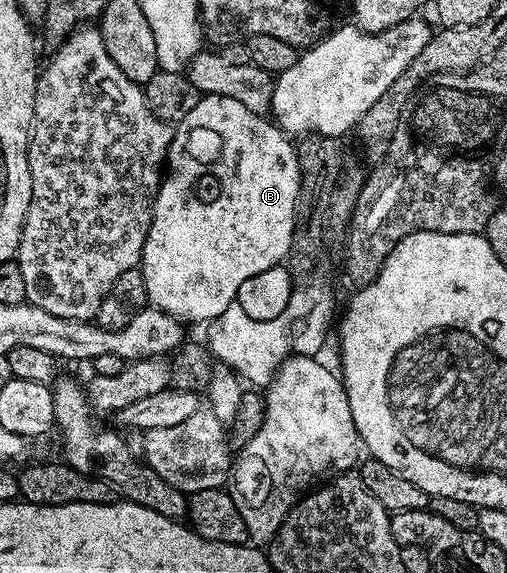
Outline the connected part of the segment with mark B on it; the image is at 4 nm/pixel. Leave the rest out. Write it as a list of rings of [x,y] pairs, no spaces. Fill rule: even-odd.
[[[202,94],[195,109],[191,109],[191,113],[187,113],[187,117],[183,117],[183,121],[176,124],[167,156],[167,170],[161,180],[161,188],[153,198],[153,220],[149,226],[147,241],[143,245],[139,264],[149,303],[186,324],[205,325],[210,319],[219,316],[227,305],[237,301],[239,285],[243,285],[243,281],[247,281],[247,277],[255,277],[255,273],[263,273],[263,269],[278,266],[288,256],[291,249],[291,233],[295,225],[298,197],[299,161],[297,160],[296,146],[291,142],[290,136],[286,135],[276,122],[270,121],[264,115],[257,115],[232,97]]]

